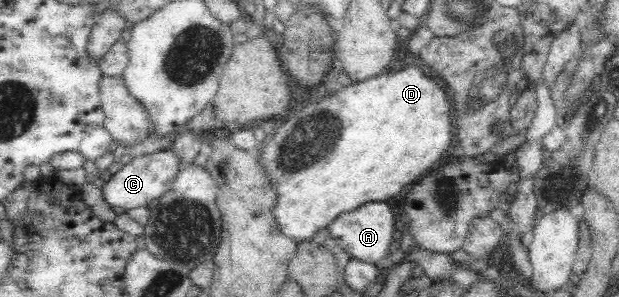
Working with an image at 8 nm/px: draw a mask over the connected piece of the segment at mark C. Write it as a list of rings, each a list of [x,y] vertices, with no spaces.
[[[170,148],[138,156],[130,163],[117,165],[105,176],[105,184],[102,188],[103,197],[110,206],[116,209],[123,208],[125,211],[139,206],[148,206],[172,188],[173,180],[181,168],[180,160]]]

